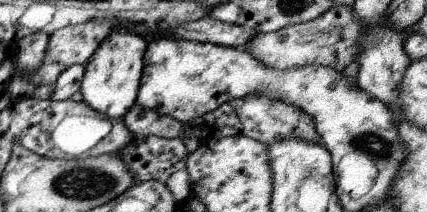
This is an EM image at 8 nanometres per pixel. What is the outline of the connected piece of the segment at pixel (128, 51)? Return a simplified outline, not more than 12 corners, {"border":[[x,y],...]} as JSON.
{"border":[[110,32],[84,65],[85,106],[109,120],[136,100],[147,41]]}

